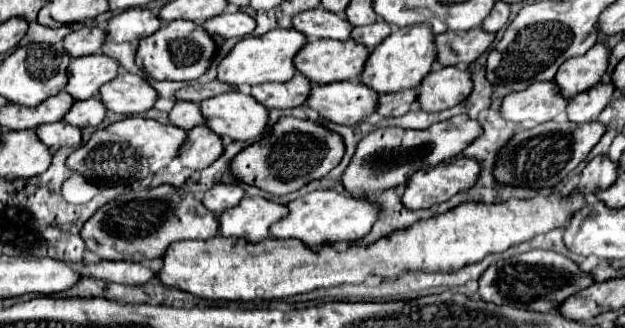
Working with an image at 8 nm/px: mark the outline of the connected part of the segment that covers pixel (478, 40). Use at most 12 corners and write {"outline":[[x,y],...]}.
{"outline":[[484,29],[436,35],[438,63],[470,65],[496,39]]}

